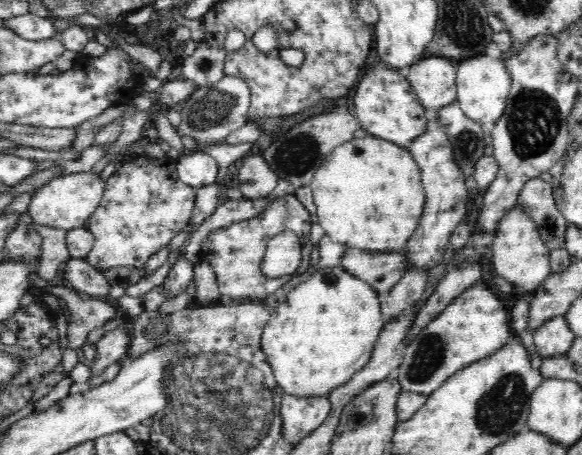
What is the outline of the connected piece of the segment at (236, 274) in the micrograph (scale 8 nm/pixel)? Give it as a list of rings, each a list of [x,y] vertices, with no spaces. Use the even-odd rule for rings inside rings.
[[[295,194],[274,198],[270,202],[270,206],[264,208],[254,218],[234,222],[234,224],[226,226],[226,228],[220,228],[220,230],[212,232],[206,238],[206,242],[202,244],[201,259],[212,265],[221,296],[233,299],[271,299],[272,294],[291,279],[291,276],[269,279],[262,274],[261,269],[267,244],[273,239],[273,236],[280,234],[282,231],[294,231],[298,235],[302,249],[302,260],[297,271],[292,276],[304,274],[311,265],[310,253],[313,248],[312,241],[310,241],[311,214]]]

